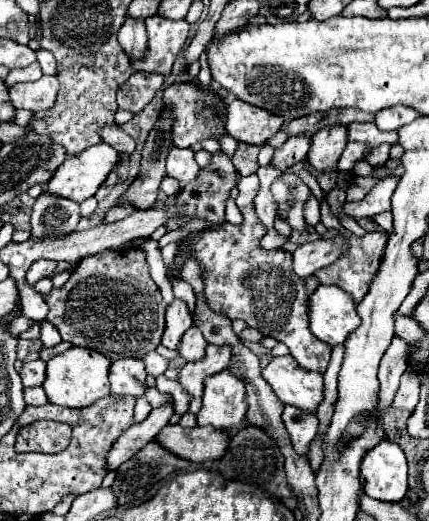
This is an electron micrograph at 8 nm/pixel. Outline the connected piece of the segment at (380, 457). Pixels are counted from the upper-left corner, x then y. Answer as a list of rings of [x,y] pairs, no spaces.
[[[383,438],[367,450],[361,462],[363,490],[367,496],[385,502],[399,502],[407,492],[407,460],[399,444]]]

